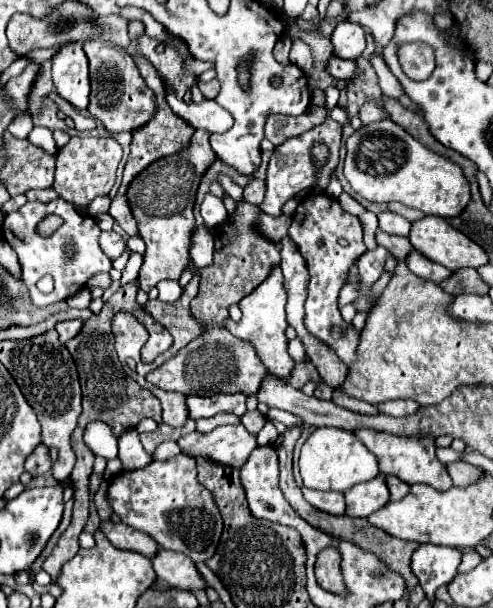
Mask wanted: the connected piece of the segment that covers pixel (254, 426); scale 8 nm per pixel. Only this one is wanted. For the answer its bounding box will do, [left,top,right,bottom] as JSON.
[240,411,266,435]

